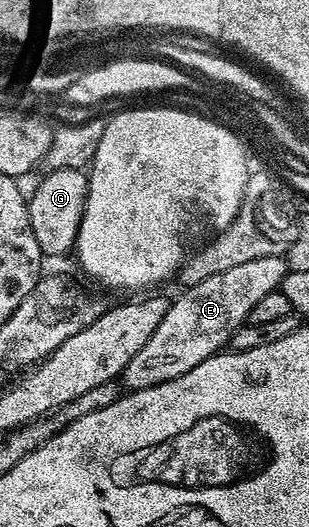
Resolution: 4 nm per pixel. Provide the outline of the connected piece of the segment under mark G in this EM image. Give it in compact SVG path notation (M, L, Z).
M49 168L27 196L31 230L42 257L65 256L74 251L89 189L88 175L80 168Z

